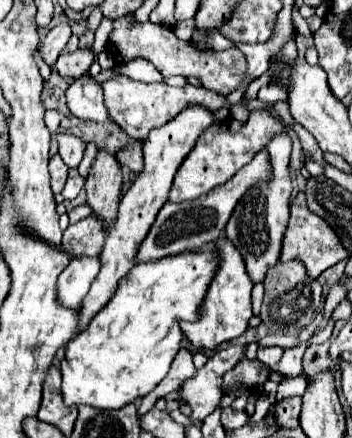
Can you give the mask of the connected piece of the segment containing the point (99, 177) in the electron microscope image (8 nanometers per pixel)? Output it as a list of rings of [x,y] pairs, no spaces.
[[[98,148],[96,160],[86,178],[86,194],[88,194],[86,202],[92,206],[94,214],[104,218],[106,228],[116,218],[120,190],[122,190],[122,170],[118,158],[106,152],[106,148]]]

